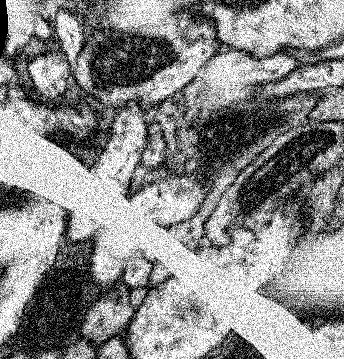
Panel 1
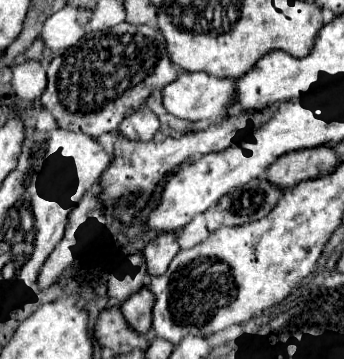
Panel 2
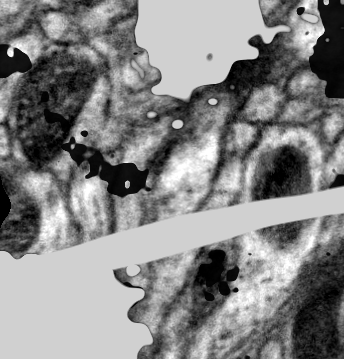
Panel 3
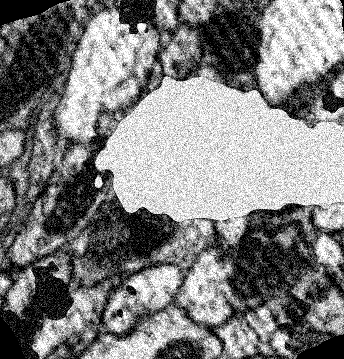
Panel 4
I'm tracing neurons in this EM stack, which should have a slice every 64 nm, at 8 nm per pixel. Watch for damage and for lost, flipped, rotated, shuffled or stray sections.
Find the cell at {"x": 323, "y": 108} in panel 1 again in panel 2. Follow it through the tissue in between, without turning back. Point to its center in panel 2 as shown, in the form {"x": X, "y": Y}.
{"x": 317, "y": 162}

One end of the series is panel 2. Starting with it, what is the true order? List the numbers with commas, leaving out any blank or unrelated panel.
2, 3, 1, 4

